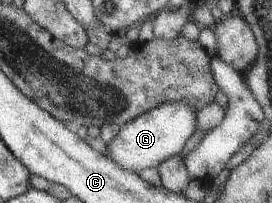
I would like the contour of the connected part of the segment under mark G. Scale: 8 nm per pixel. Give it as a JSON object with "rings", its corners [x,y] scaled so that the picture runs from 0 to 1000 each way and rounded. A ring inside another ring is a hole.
{"rings":[[[680,488],[614,498],[441,621],[423,685],[393,709],[386,764],[467,842],[507,852],[518,833],[577,828],[607,783],[665,759],[688,685],[721,640],[721,567],[717,537]]]}

